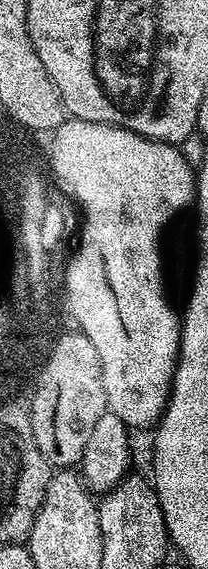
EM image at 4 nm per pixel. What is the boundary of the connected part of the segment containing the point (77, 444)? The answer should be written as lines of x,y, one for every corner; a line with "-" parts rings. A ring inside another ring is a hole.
64,332
45,370
33,414
37,441
53,468
72,468
83,459
86,440
107,410
108,397
94,344
85,334

